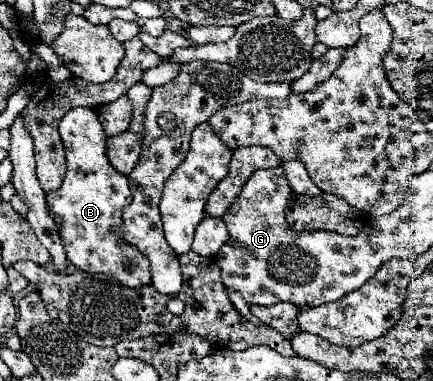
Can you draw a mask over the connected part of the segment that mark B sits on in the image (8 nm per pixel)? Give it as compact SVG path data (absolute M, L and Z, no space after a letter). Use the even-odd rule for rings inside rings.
M71 108L59 122L59 134L65 146L67 174L57 190L47 192L47 204L49 210L61 218L59 234L69 262L91 274L109 274L131 288L147 286L151 282L147 256L121 238L121 210L133 196L127 176L119 174L107 158L107 136L97 112L93 108ZM125 260L133 262L131 270L123 268Z

